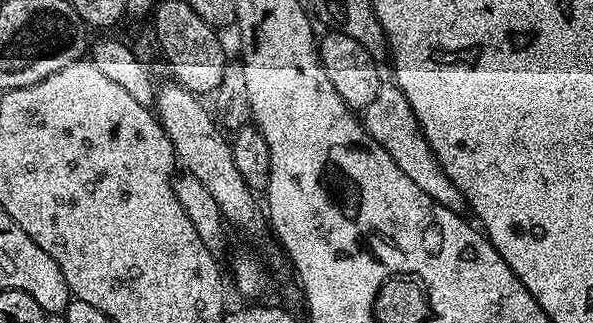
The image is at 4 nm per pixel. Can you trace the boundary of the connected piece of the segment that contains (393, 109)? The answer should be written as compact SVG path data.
M383 83L376 91L376 99L368 103L360 120L372 135L372 139L376 139L376 143L380 143L380 147L384 147L388 155L392 155L396 167L400 167L400 171L404 171L404 175L408 175L408 179L412 179L412 183L416 183L416 187L424 191L424 195L433 199L436 205L443 205L455 211L463 208L461 191L456 187L456 183L452 183L452 179L448 179L448 175L444 175L444 167L440 167L432 147L418 128L418 120L408 99L404 99L404 93L397 85Z

